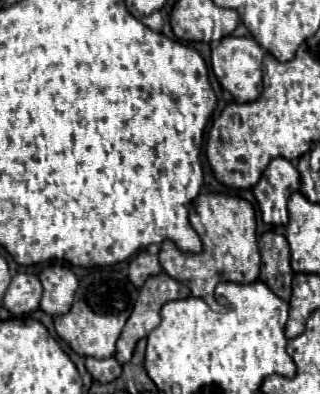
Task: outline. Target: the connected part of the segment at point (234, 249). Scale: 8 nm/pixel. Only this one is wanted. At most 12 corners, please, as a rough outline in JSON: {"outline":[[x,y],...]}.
{"outline":[[202,193],[190,207],[200,253],[160,247],[160,265],[216,307],[218,283],[254,283],[248,201]]}

